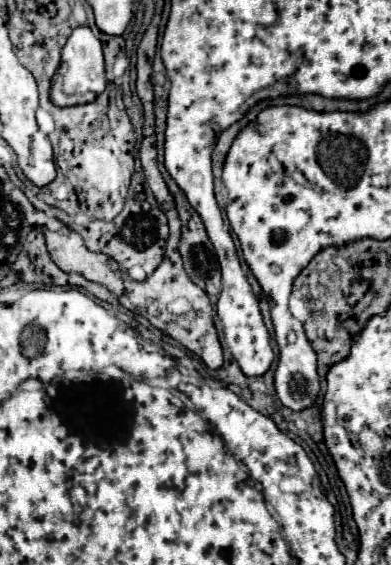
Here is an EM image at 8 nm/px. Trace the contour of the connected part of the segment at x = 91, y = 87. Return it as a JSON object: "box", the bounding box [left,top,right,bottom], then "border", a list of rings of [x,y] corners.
{"box":[50,26,107,107],"border":[[[79,26],[79,28],[75,28],[67,43],[63,46],[59,70],[57,70],[57,74],[53,78],[53,84],[51,84],[50,100],[59,107],[93,102],[97,98],[95,94],[101,94],[105,86],[107,86],[107,82],[105,82],[101,41],[91,32],[90,28]]]}

